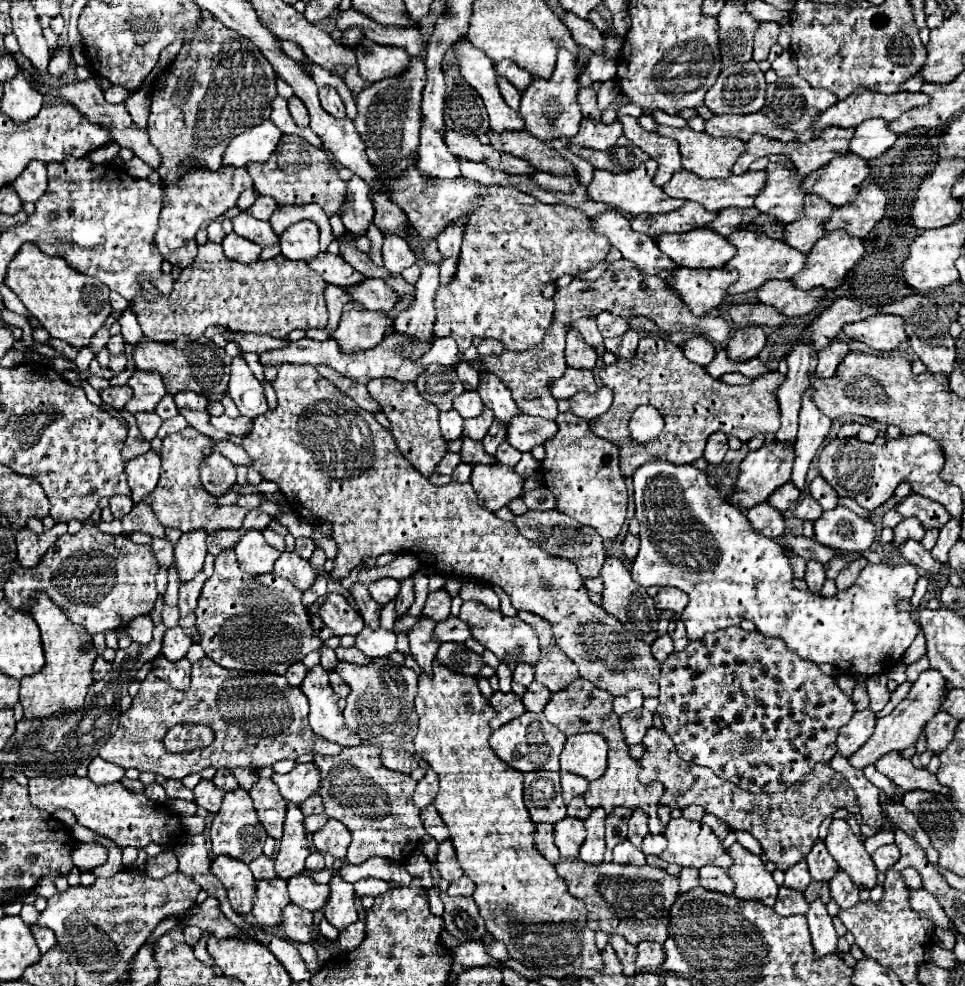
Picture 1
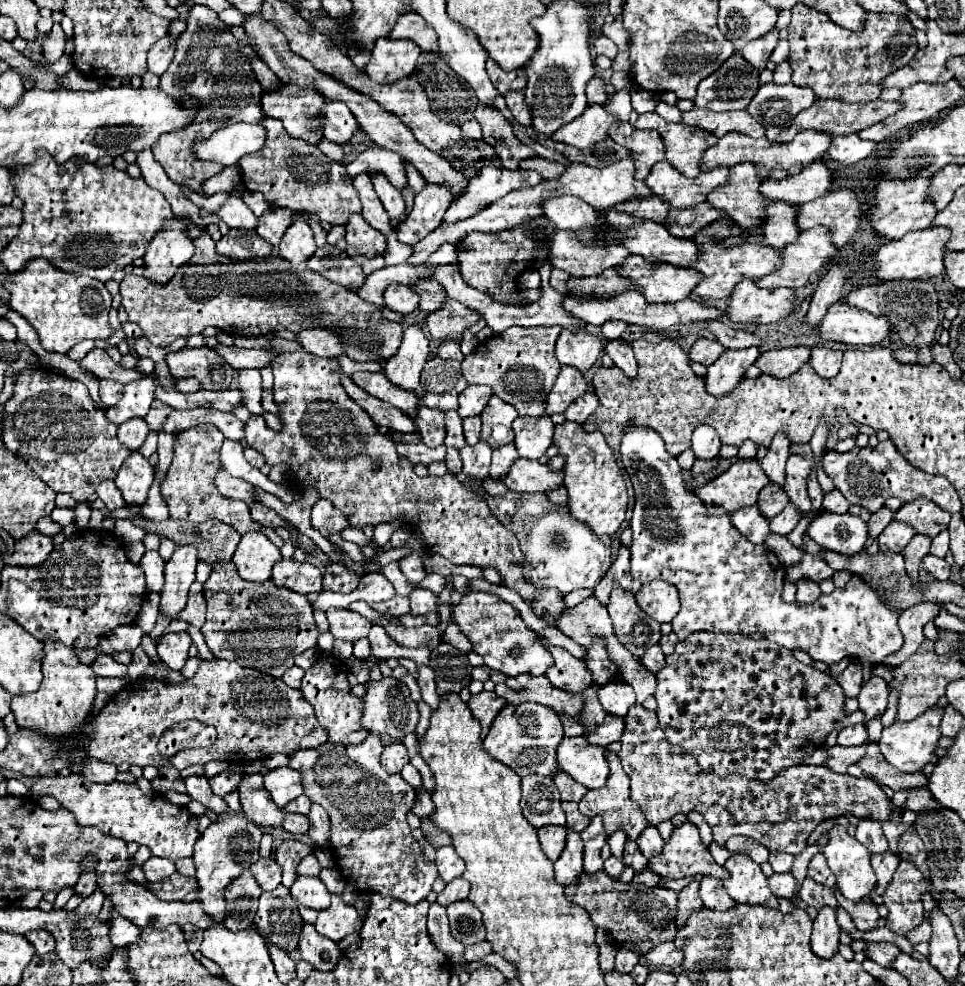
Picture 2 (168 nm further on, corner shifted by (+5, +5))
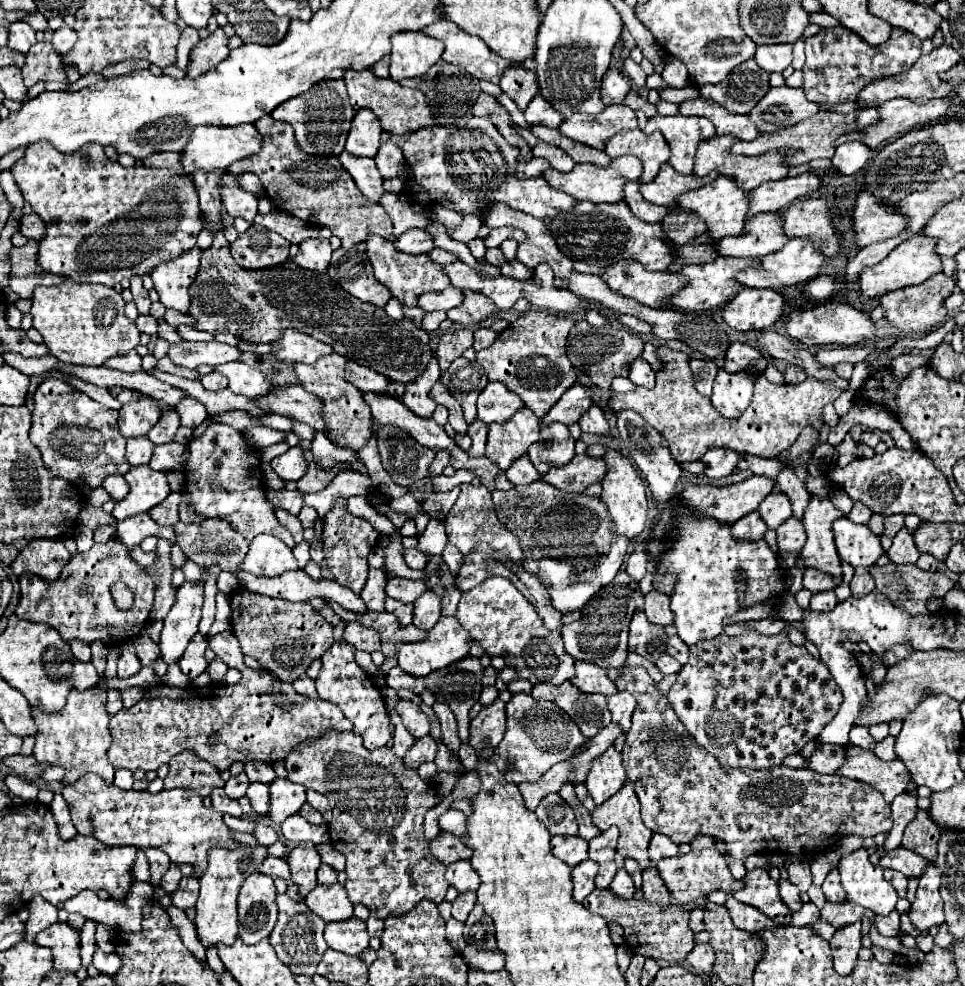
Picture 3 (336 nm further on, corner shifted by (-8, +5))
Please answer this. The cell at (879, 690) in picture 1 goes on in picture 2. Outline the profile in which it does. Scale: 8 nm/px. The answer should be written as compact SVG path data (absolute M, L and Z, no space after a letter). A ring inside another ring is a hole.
M871 675L869 681L861 685L859 693L859 709L865 715L865 723L869 723L875 717L881 717L887 707L887 697L889 697L889 685L885 679Z

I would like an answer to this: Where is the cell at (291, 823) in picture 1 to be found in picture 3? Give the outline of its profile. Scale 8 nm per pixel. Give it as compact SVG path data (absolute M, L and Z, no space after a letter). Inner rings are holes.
M314 845L310 847L294 847L288 855L288 865L292 871L292 881L298 885L300 895L308 895L316 883L316 869L320 867L320 853Z

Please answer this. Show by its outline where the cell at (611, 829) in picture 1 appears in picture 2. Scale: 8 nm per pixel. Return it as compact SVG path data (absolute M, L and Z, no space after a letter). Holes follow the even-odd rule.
M615 831L609 839L607 839L609 847L611 847L611 855L615 857L623 857L623 849L625 849L625 833L623 831Z

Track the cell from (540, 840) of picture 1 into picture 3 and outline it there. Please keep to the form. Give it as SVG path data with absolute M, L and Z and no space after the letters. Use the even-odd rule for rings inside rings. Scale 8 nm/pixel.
M554 835L550 843L552 843L552 855L562 859L564 863L568 863L570 867L588 859L588 841L578 835L576 837Z

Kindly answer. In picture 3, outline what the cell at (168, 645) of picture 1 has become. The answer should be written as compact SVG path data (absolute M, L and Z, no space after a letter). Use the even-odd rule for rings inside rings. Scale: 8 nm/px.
M196 633L196 635L190 639L190 643L188 643L184 655L180 657L178 665L180 665L182 673L188 675L190 679L196 679L196 677L198 677L200 673L204 673L204 669L208 667L206 659L204 659L206 647L208 647L206 637L204 637L202 633Z

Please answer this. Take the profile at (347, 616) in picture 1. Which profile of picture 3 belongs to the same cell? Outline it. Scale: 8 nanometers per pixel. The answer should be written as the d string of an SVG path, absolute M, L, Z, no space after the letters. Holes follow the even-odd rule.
M358 621L346 623L344 641L354 645L356 649L362 649L362 651L368 651L368 653L380 649L380 635L376 635L376 631L372 631L370 627L360 625Z

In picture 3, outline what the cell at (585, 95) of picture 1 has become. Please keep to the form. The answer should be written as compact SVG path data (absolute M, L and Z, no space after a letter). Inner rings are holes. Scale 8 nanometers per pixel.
M610 69L602 79L602 101L606 105L622 103L626 93L630 91L630 81L626 75L616 73L618 69Z

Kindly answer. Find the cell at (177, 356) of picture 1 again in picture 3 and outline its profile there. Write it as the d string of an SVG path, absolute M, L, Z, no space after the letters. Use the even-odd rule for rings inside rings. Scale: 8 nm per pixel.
M224 363L224 365L216 365L214 367L216 373L228 377L228 389L238 393L238 395L246 395L250 399L258 399L262 395L266 395L268 391L272 391L272 383L254 367L246 365L246 363Z

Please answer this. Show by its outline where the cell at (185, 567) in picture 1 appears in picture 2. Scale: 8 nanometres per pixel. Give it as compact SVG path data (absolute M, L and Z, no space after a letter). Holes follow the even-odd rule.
M181 545L175 549L173 557L165 565L165 585L161 589L159 613L177 619L179 611L187 605L187 593L191 583L195 581L197 553L193 545Z

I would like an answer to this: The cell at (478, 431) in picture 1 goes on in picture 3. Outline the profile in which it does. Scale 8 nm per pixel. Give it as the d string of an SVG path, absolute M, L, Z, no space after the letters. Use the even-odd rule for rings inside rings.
M476 419L474 423L470 423L468 427L468 435L472 439L472 447L468 451L470 457L480 457L484 455L484 447L486 447L486 439L488 439L488 425L482 423L480 419Z

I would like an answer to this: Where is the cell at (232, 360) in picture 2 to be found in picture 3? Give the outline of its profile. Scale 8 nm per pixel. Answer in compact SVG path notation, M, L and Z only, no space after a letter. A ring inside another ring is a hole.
M182 341L168 349L168 357L174 365L196 369L198 365L220 365L228 361L238 361L240 349L226 343L190 343Z

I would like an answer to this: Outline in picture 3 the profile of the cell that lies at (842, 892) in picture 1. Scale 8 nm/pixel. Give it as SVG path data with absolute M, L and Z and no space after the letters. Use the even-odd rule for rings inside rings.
M894 909L890 915L886 917L880 917L876 915L874 917L874 925L876 929L880 931L880 935L886 935L886 937L896 937L898 931L900 931L900 919L898 919L898 911Z

